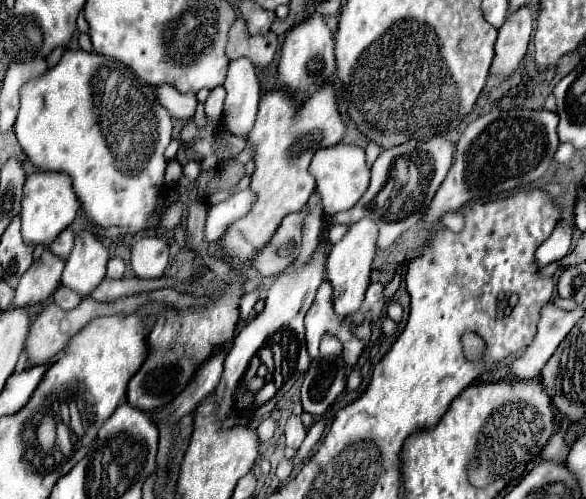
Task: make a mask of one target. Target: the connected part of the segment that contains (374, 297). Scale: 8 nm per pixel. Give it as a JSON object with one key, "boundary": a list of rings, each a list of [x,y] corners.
{"boundary":[[[370,282],[370,284],[368,284],[368,288],[366,288],[366,298],[364,298],[360,310],[356,312],[356,322],[364,320],[364,318],[374,318],[374,322],[376,322],[376,318],[378,318],[380,312],[382,312],[382,304],[384,304],[384,300],[382,300],[382,290],[384,290],[384,286],[382,286],[380,282]]]}

